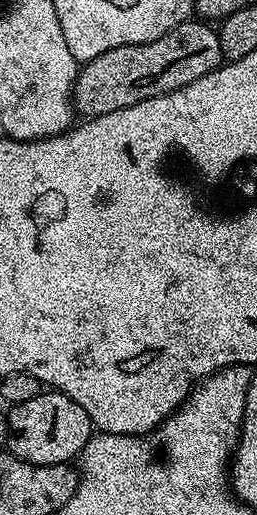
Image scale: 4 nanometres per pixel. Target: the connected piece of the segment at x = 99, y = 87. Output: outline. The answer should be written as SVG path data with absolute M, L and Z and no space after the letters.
M189 18L154 42L118 46L87 61L76 74L74 108L84 118L126 110L126 106L182 90L182 86L198 82L198 78L210 74L223 63L219 31L211 23Z

